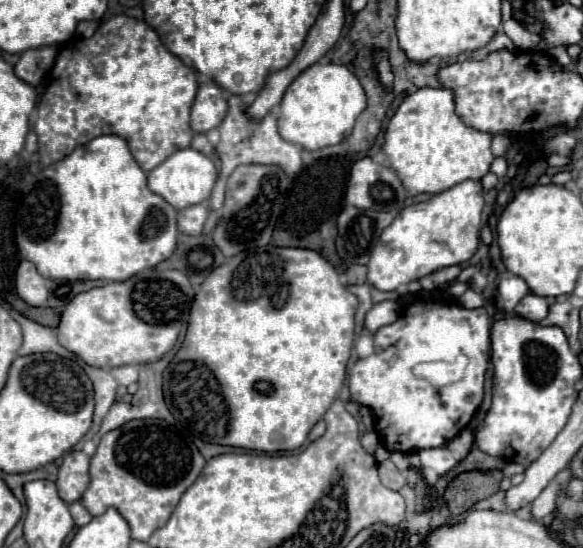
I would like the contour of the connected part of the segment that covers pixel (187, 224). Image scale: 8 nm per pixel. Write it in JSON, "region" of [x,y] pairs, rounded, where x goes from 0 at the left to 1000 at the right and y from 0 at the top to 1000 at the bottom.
{"region":[[[329,374],[329,378],[319,378],[305,389],[305,414],[312,425],[346,425],[346,414],[350,414],[350,403],[357,396],[357,378],[353,374]]]}

